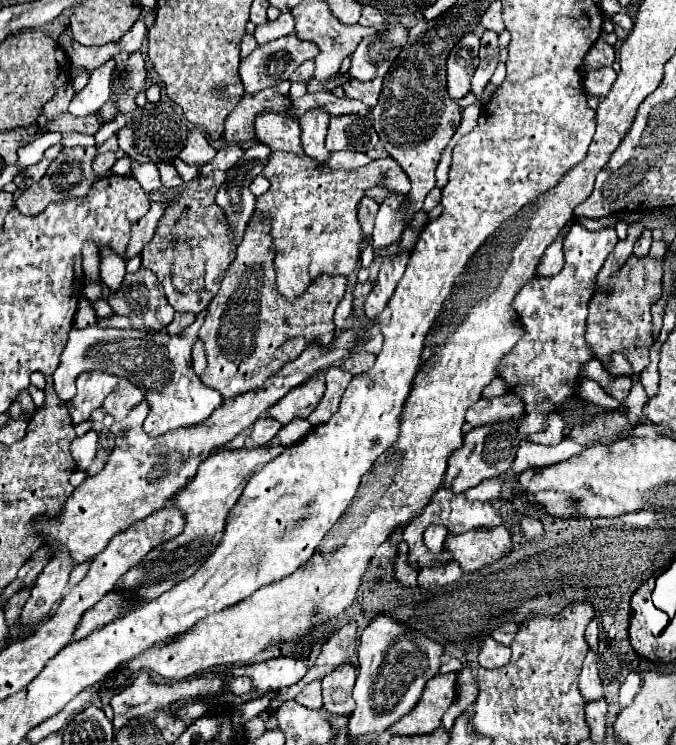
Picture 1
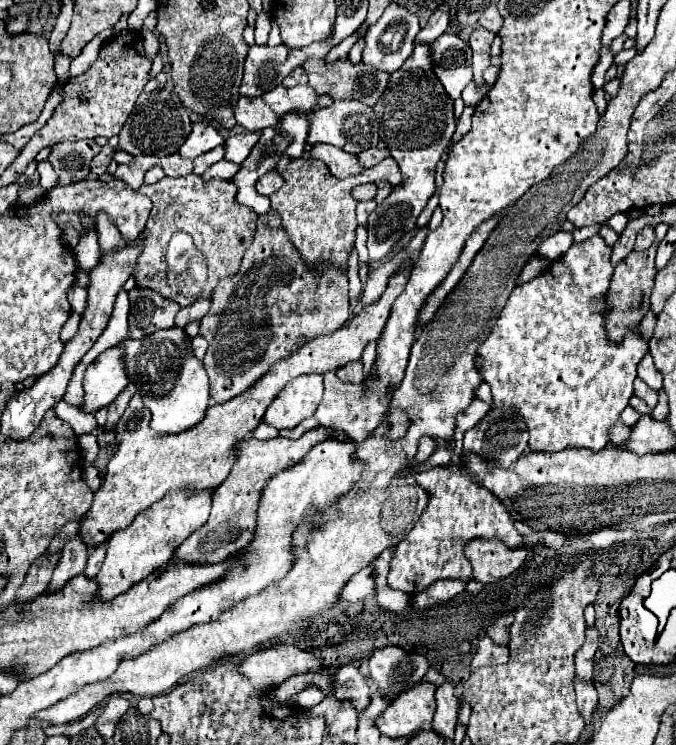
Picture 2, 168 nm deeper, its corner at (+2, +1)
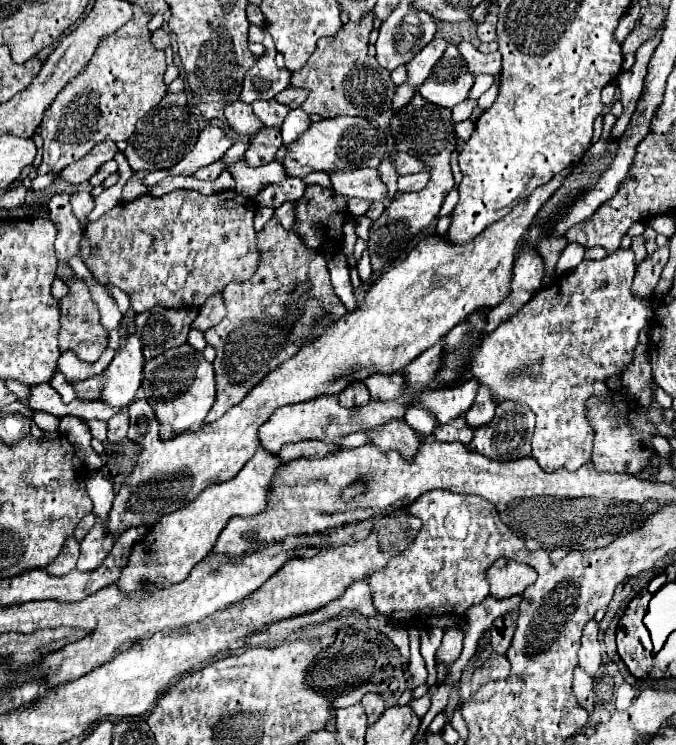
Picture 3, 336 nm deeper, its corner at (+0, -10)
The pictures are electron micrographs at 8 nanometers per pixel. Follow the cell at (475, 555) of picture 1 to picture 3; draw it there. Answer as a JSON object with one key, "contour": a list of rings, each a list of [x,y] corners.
{"contour":[[[498,559],[488,569],[488,581],[490,581],[490,595],[496,599],[522,595],[528,585],[536,581],[536,571],[530,565],[516,563],[512,559]]]}

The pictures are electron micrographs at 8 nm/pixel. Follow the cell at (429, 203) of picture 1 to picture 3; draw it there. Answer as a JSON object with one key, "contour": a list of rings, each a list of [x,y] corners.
{"contour":[[[368,251],[363,252],[356,266],[357,266],[361,281],[364,282],[365,279],[369,279],[371,263],[370,263],[370,256]]]}

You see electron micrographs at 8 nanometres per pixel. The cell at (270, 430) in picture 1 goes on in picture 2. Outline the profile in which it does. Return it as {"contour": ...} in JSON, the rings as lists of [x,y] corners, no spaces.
{"contour":[[[308,418],[308,420],[304,420],[302,424],[298,424],[298,426],[292,428],[292,430],[280,430],[280,436],[282,436],[282,438],[298,438],[298,436],[302,436],[304,432],[308,432],[308,428],[312,428],[312,426],[318,426],[318,422],[316,422],[314,418]]]}

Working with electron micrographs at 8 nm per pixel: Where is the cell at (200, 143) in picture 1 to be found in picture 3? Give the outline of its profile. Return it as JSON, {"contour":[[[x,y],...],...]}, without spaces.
{"contour":[[[208,125],[198,141],[196,141],[196,147],[172,169],[162,169],[152,171],[148,175],[144,175],[144,183],[148,187],[156,185],[158,181],[162,181],[164,177],[168,175],[186,175],[186,173],[196,173],[200,167],[204,165],[210,165],[214,161],[218,161],[228,149],[232,147],[232,139],[222,131],[222,127],[218,125]]]}

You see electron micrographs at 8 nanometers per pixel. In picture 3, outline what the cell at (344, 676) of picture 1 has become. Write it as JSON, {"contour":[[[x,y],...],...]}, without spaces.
{"contour":[[[368,693],[368,695],[362,699],[362,705],[364,705],[364,709],[366,709],[366,715],[368,715],[368,723],[370,723],[370,725],[376,723],[376,721],[380,719],[380,715],[386,711],[382,697],[376,695],[376,693]]]}

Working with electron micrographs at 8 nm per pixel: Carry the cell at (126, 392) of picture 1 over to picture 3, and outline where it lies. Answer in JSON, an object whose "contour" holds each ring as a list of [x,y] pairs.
{"contour":[[[126,409],[118,415],[114,415],[108,421],[108,443],[120,443],[126,439],[126,431],[128,431],[128,413]]]}

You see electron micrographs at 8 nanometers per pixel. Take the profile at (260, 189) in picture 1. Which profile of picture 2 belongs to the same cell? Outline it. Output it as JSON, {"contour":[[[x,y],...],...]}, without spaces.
{"contour":[[[270,172],[270,174],[264,174],[262,178],[258,178],[256,190],[258,190],[260,194],[264,194],[264,196],[270,196],[276,188],[282,188],[282,184],[284,184],[282,176],[280,176],[278,172]]]}

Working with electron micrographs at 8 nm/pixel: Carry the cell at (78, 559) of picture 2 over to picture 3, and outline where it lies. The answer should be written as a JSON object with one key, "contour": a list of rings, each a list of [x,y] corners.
{"contour":[[[98,521],[90,529],[90,533],[84,537],[84,541],[80,545],[82,553],[80,553],[80,559],[78,559],[78,565],[76,565],[80,571],[92,571],[92,569],[96,569],[104,561],[106,551],[102,549],[102,543],[104,543],[106,535],[108,535],[106,525]]]}

